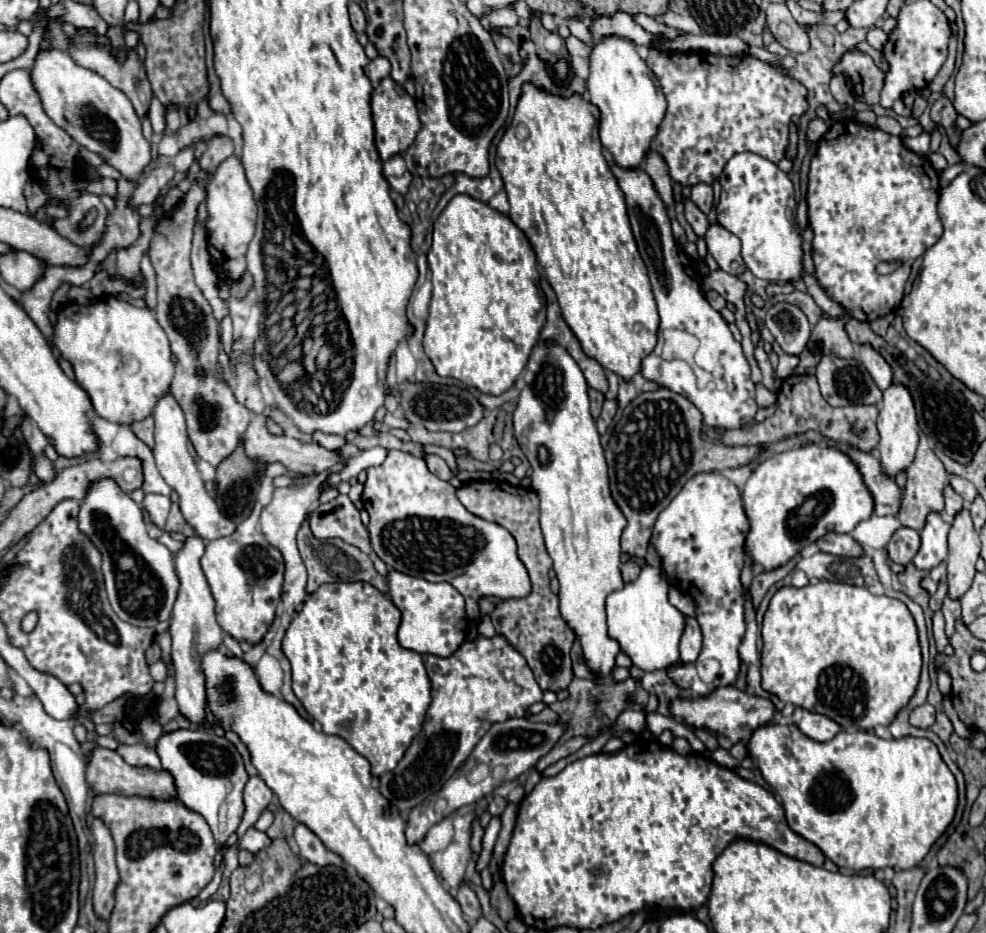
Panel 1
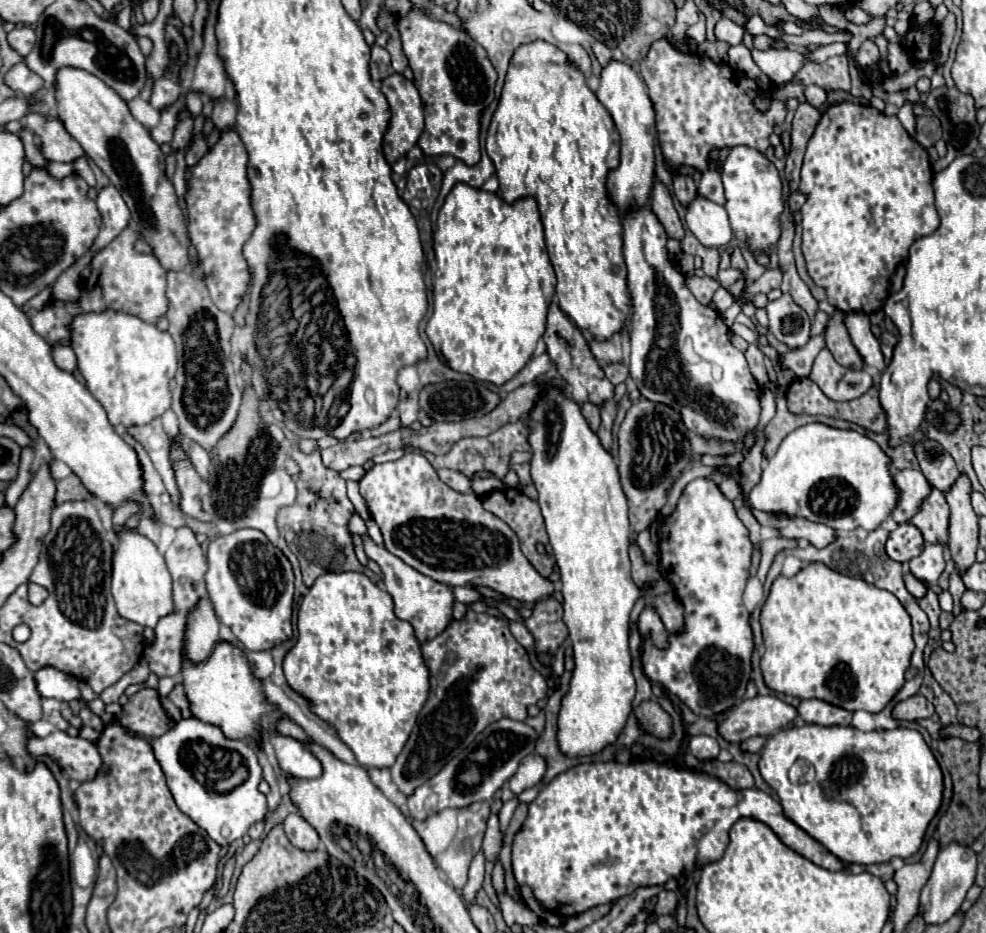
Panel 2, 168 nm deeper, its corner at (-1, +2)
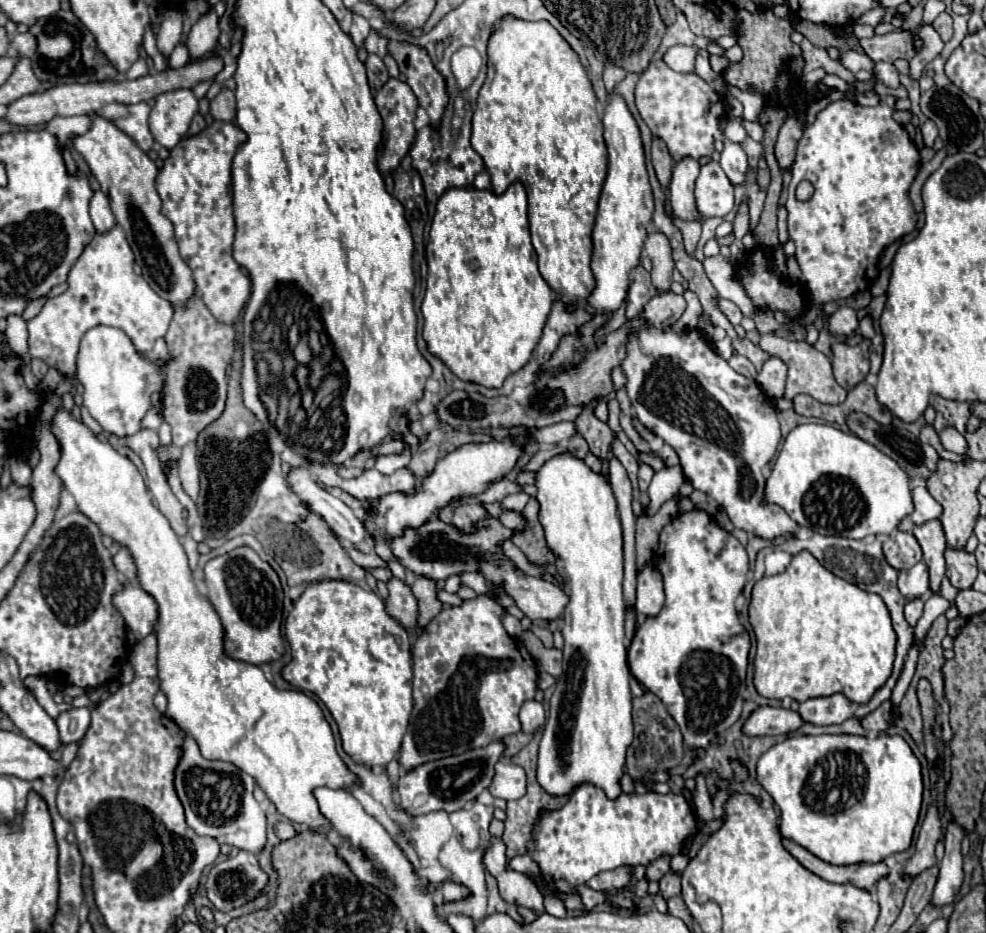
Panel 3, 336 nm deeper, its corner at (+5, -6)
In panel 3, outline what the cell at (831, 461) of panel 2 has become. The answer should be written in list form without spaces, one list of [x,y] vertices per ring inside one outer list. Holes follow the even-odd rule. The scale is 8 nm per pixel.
[[[802,424],[786,436],[776,464],[766,480],[764,502],[778,504],[792,520],[816,534],[846,536],[856,540],[868,534],[890,534],[896,530],[898,522],[914,510],[908,474],[872,444],[828,424]]]

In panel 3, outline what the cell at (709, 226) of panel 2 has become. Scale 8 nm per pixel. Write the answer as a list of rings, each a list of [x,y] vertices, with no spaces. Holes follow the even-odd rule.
[[[690,158],[674,164],[674,176],[670,182],[670,202],[674,216],[684,222],[700,220],[700,212],[696,208],[694,198],[694,182],[698,178],[698,170],[700,170],[698,162]]]

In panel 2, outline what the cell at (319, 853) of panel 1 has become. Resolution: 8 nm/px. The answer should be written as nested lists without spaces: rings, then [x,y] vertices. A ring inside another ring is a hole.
[[[290,814],[286,816],[282,824],[288,840],[302,850],[316,850],[318,848],[318,832],[300,816],[300,814]]]

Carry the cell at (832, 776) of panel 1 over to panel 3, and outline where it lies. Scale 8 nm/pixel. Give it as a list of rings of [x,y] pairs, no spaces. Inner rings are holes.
[[[788,736],[760,756],[756,778],[780,808],[782,836],[804,846],[828,864],[878,864],[892,854],[906,852],[912,844],[924,784],[922,766],[902,736]]]

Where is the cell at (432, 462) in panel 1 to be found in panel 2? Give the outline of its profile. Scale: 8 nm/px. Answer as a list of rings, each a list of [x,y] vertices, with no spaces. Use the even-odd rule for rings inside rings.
[[[440,470],[440,472],[438,472],[438,476],[440,476],[440,480],[442,480],[444,484],[448,484],[452,490],[456,490],[456,492],[460,492],[460,494],[474,492],[474,490],[472,490],[472,482],[470,482],[464,474],[460,474],[460,472]]]

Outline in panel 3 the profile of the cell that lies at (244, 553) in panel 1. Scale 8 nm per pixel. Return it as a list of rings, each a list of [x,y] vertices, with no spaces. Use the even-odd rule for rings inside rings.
[[[250,546],[234,548],[216,556],[204,566],[208,600],[226,630],[226,654],[248,664],[264,664],[282,658],[282,600],[284,592],[278,574]]]

